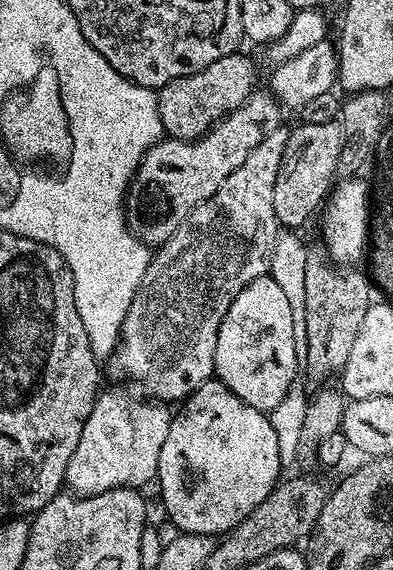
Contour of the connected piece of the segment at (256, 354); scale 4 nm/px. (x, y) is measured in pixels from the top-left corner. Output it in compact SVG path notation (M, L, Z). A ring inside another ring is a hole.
M264 275L256 278L246 288L242 288L240 294L232 302L232 306L228 310L228 314L222 319L220 334L216 342L216 358L214 359L214 376L227 384L231 390L236 393L241 400L248 402L248 406L252 406L256 410L264 413L273 412L276 406L280 406L280 402L284 402L284 398L290 392L291 388L295 387L297 376L300 376L300 358L296 354L296 342L292 342L292 310L288 306L288 297L280 290L280 286L276 286L276 282L270 275Z

